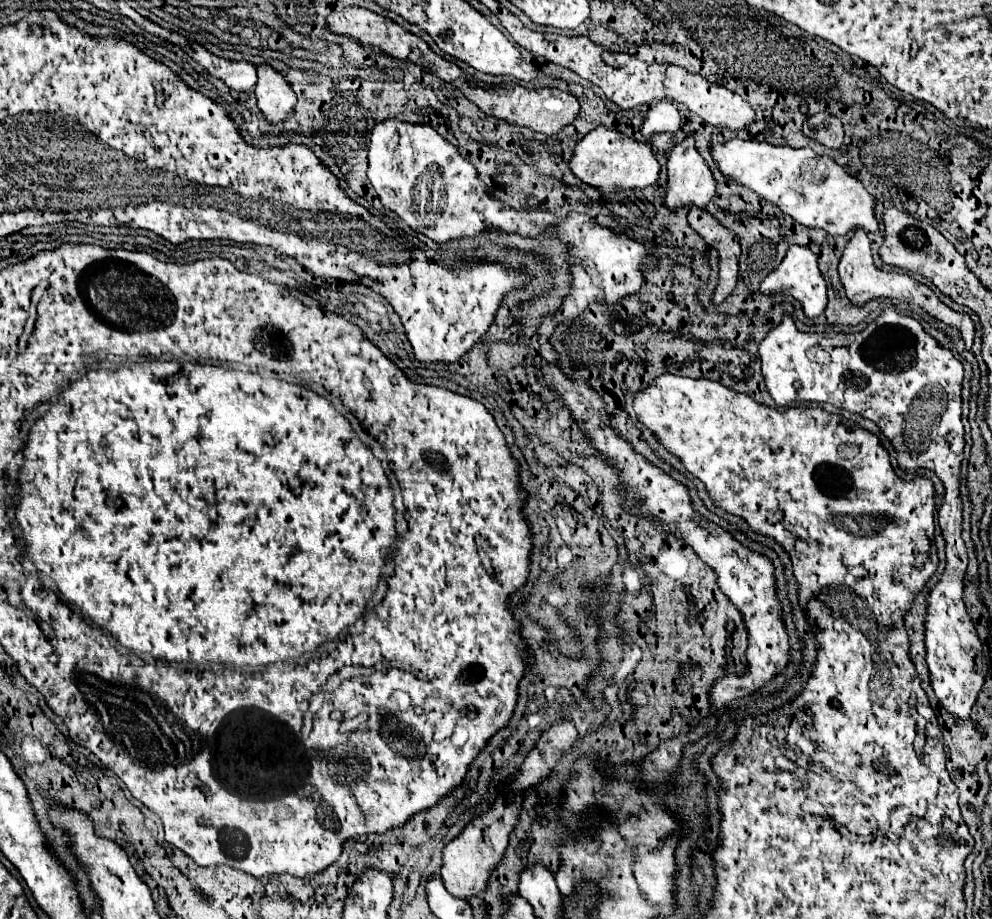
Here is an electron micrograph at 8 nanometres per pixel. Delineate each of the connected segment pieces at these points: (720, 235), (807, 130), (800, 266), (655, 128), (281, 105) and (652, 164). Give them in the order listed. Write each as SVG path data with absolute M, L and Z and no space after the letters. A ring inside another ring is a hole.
M699 206L689 208L689 226L711 246L719 250L719 284L713 294L715 304L721 304L731 290L735 288L737 282L737 272L739 272L739 256L741 256L741 246L739 246L739 236L725 228L715 216L711 216L707 210Z
M819 112L803 122L803 134L827 148L839 148L843 142L843 124L827 112Z
M791 244L783 262L761 282L761 292L763 294L779 294L781 292L781 294L789 294L789 296L797 298L803 304L803 310L809 318L819 316L827 306L827 284L819 272L817 256L807 246Z
M663 100L647 112L641 132L643 136L649 138L657 132L675 132L677 128L679 128L679 112L671 102Z
M271 64L257 66L257 84L255 96L259 110L269 122L281 122L287 118L287 112L295 106L297 98L287 82L287 78L275 70Z
M597 126L577 144L575 154L571 158L571 170L581 182L597 186L603 192L611 194L613 190L653 186L659 178L661 168L651 142L639 142L635 138L627 138L623 132Z

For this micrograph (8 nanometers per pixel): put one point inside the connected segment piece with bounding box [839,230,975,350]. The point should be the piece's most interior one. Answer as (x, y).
(863, 281)

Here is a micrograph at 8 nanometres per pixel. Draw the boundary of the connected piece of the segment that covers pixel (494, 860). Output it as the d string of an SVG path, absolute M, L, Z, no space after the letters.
M503 796L491 806L487 814L477 818L471 826L467 826L447 848L443 850L443 868L441 868L441 880L449 894L455 898L469 900L473 896L481 896L489 884L491 872L497 868L501 858L505 856L509 834L515 828L517 820L517 802L505 802Z

